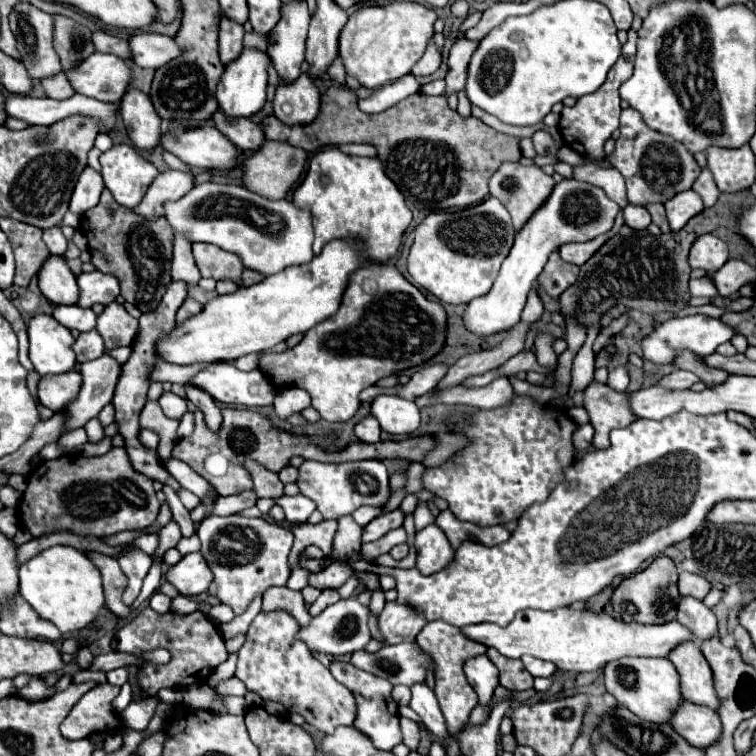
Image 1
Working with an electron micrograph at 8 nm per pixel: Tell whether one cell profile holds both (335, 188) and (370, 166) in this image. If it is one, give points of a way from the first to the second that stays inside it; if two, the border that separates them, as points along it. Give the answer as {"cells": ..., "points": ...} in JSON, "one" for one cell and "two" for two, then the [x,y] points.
{"cells":"one","points":[[347,196]]}

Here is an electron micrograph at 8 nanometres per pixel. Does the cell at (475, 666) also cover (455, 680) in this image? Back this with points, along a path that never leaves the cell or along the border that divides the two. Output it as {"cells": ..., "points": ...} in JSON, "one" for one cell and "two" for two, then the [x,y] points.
{"cells":"two","points":[[479,704],[478,695],[473,686],[467,681],[463,665],[469,657],[486,654]]}

